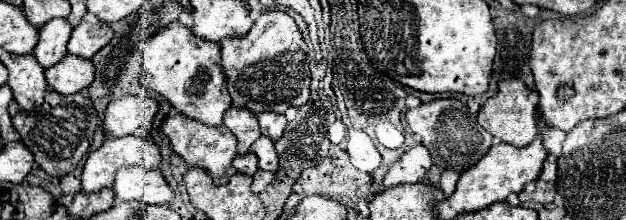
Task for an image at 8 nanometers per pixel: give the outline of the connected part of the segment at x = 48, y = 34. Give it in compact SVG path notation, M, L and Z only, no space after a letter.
M67 19L47 21L43 29L39 29L39 43L33 49L35 59L47 69L61 61L67 55L67 41L71 35L71 25Z

